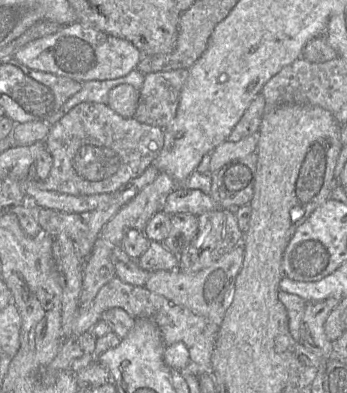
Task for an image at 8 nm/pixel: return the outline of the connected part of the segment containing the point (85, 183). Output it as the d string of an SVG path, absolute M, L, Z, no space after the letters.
M84 102L50 127L44 144L53 158L53 165L47 179L34 181L38 188L77 196L112 193L153 164L164 145L164 129L124 118L107 104Z

